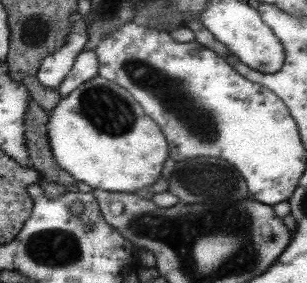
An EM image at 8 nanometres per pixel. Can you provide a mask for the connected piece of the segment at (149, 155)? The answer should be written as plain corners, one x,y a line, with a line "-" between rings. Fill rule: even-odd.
100,75
54,105
48,115
48,145
60,169
74,181
90,189
130,195
158,181
166,153
170,153
160,125
144,115
132,93

